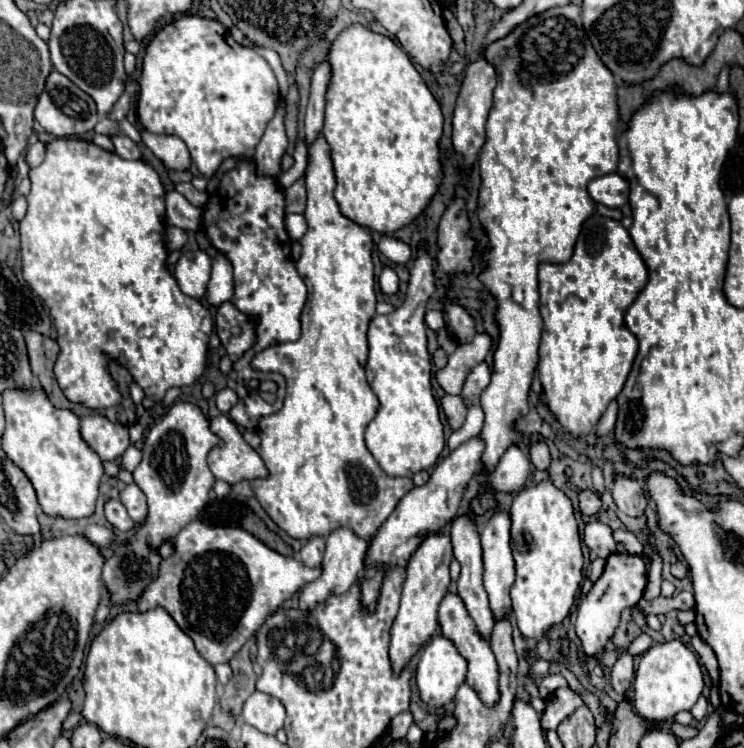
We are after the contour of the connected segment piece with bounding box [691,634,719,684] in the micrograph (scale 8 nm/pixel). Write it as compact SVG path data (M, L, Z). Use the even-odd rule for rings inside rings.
M697 634L691 638L691 646L693 646L693 650L699 654L701 662L705 664L705 668L709 670L709 674L711 674L711 678L713 678L713 684L717 684L717 682L719 682L719 664L717 664L717 658L715 658L711 646L709 646L703 638L699 638Z

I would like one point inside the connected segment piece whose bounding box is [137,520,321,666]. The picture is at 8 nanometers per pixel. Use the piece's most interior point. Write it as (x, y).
(221, 582)

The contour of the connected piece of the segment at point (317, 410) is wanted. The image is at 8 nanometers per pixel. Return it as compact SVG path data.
M323 134L309 146L309 158L305 168L307 188L307 232L299 240L301 256L295 262L297 272L303 278L309 296L301 314L301 336L295 342L277 344L261 350L253 358L253 368L261 372L277 372L287 380L285 406L259 420L261 446L257 448L263 458L269 478L253 480L253 492L271 520L283 528L291 538L327 536L337 526L347 526L361 538L369 540L377 534L379 526L393 512L397 502L413 490L411 478L389 478L365 446L365 428L373 420L379 400L365 380L367 360L367 328L375 316L375 276L373 276L373 238L365 228L345 218L339 204L333 198L335 174L331 162L331 148Z

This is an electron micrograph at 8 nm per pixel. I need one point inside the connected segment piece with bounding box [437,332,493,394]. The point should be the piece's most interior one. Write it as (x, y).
(452, 377)

